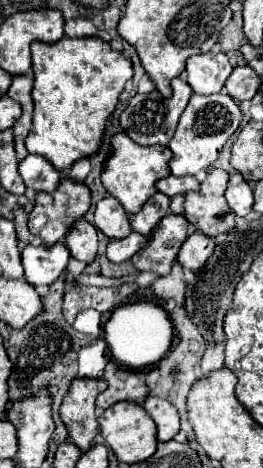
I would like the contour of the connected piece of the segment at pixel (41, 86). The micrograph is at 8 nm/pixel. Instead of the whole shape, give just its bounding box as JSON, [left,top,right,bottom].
[18,36,132,192]

